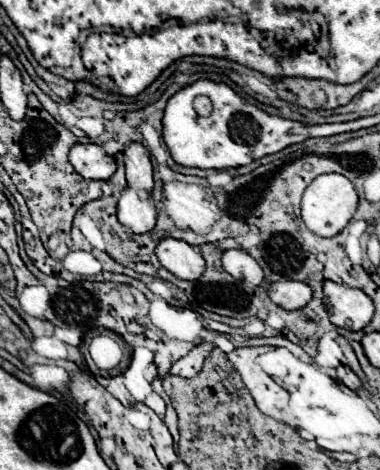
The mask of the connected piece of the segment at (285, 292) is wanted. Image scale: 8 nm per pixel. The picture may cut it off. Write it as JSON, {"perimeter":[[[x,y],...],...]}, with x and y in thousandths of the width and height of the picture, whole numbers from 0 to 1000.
{"perimeter":[[[732,598],[726,606],[711,606],[705,632],[742,657],[774,662],[795,657],[821,636],[816,606],[800,606],[795,598]]]}

